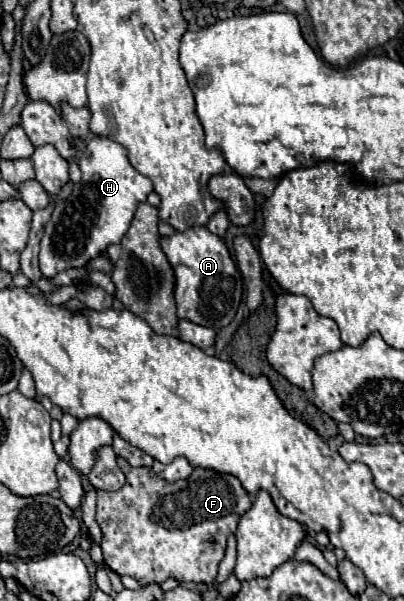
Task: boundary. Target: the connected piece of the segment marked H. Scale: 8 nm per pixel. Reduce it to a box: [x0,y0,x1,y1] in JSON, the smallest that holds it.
[40,135,154,277]

